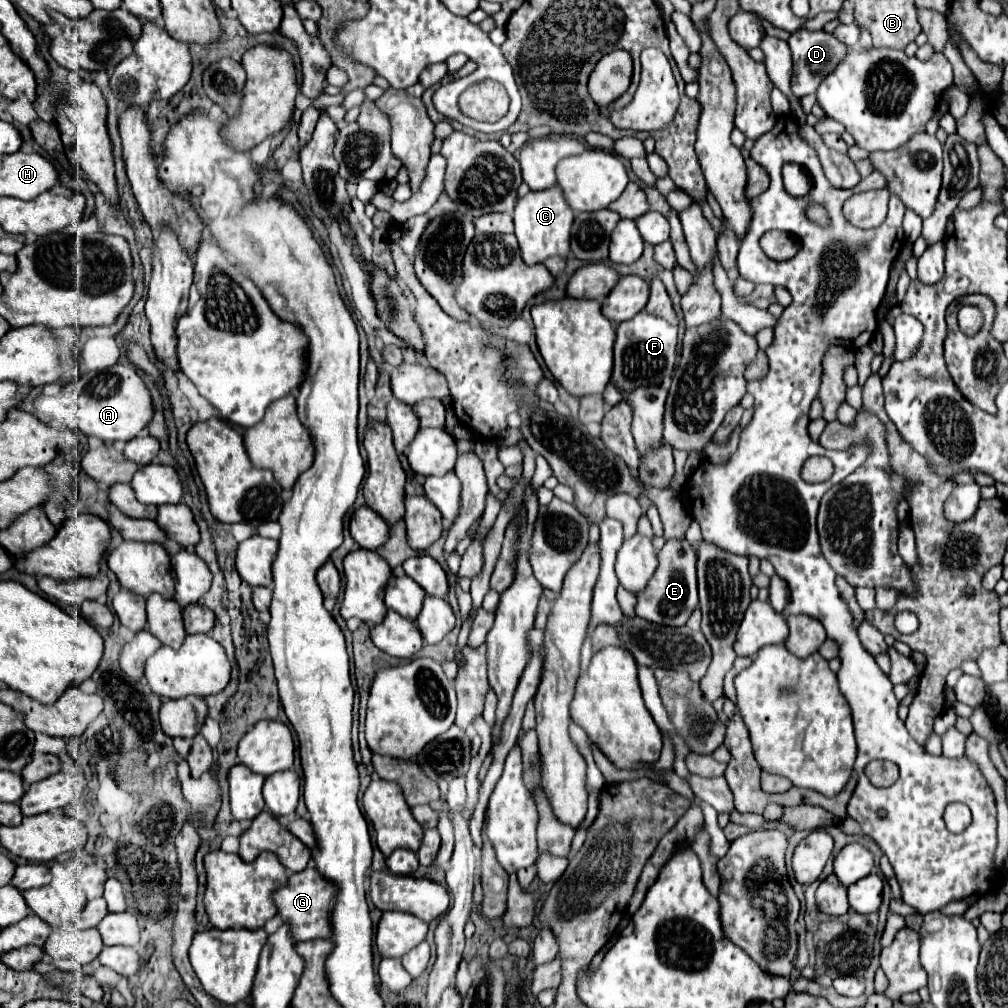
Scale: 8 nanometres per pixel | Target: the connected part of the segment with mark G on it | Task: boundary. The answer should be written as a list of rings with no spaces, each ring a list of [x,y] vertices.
[[[306,868],[288,878],[288,884],[274,894],[274,902],[278,906],[278,914],[282,920],[290,922],[296,940],[312,940],[312,938],[332,938],[330,928],[330,912],[336,898],[336,884],[330,884],[316,868]]]

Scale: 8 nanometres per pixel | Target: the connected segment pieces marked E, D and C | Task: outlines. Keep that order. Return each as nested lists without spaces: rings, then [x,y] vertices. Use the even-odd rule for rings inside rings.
[[[668,540],[658,552],[658,568],[648,588],[638,596],[636,614],[648,622],[664,626],[684,626],[692,610],[698,606],[696,586],[696,550],[686,540]]]
[[[800,30],[794,32],[788,40],[790,52],[792,52],[792,64],[794,64],[794,76],[792,76],[792,92],[802,98],[806,94],[816,92],[820,82],[848,56],[848,46],[842,44],[834,34],[828,34],[824,30],[812,32],[812,30]]]
[[[552,186],[540,192],[528,192],[526,196],[518,198],[514,208],[514,226],[516,238],[520,244],[522,260],[532,266],[536,262],[544,262],[550,256],[566,256],[570,252],[570,228],[572,228],[574,212],[568,208],[560,186]]]

